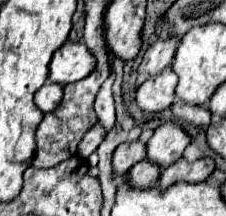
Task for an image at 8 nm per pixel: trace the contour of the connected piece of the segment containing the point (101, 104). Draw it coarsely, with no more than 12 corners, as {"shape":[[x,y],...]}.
{"shape":[[106,43],[110,59],[110,77],[96,95],[96,115],[106,127],[112,127],[114,117],[114,55]]}

